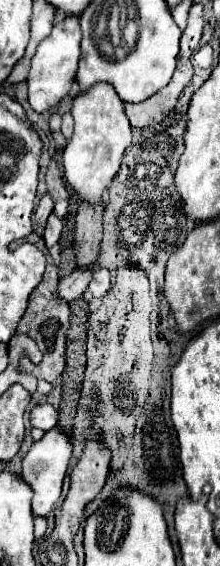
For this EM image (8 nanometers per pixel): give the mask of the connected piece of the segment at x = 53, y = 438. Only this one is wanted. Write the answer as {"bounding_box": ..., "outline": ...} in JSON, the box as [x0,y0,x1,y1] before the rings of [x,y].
{"bounding_box":[21,428,71,518],"outline":[[[53,428],[49,432],[45,432],[45,436],[37,442],[33,442],[33,446],[29,448],[27,456],[23,458],[23,468],[21,468],[21,478],[31,486],[33,490],[33,500],[31,500],[31,508],[33,508],[33,516],[43,516],[47,518],[55,506],[55,502],[61,496],[61,484],[65,478],[65,472],[69,468],[69,458],[71,458],[71,440],[63,434],[63,430]]]}

